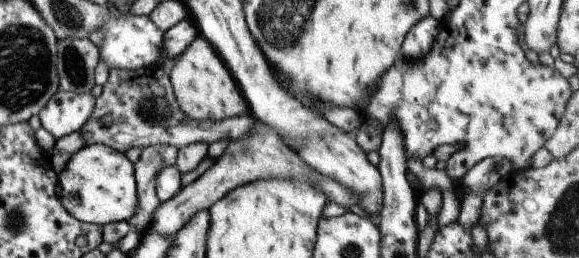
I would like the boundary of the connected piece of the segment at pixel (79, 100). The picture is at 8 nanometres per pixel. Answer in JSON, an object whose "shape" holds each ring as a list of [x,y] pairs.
{"shape":[[[59,89],[38,116],[41,126],[58,140],[80,131],[90,119],[94,105],[95,98],[91,93],[70,93]]]}

